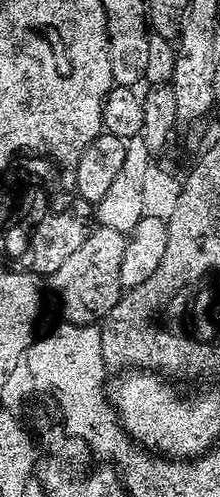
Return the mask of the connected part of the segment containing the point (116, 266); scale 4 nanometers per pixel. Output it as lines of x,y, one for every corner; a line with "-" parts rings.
97,225
89,236
63,265
51,276
51,283
57,286
57,299
61,302
64,322
78,324
100,324
123,294
120,281
126,236
115,229

